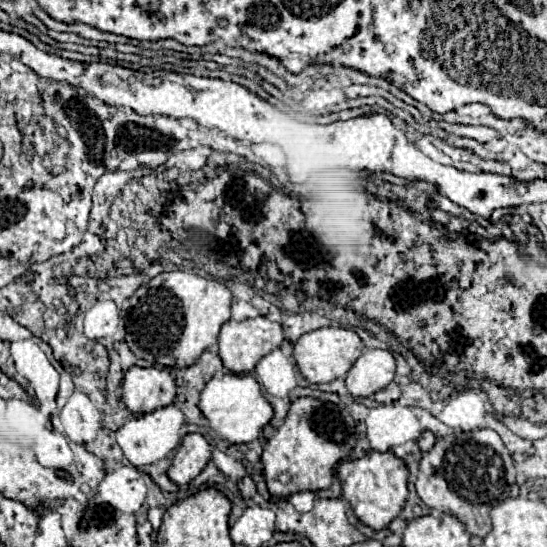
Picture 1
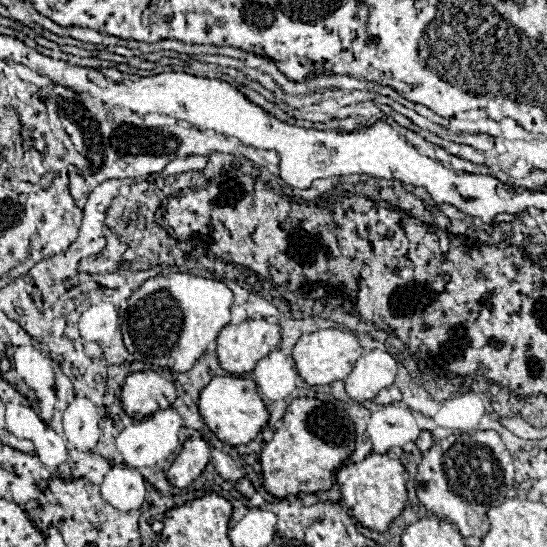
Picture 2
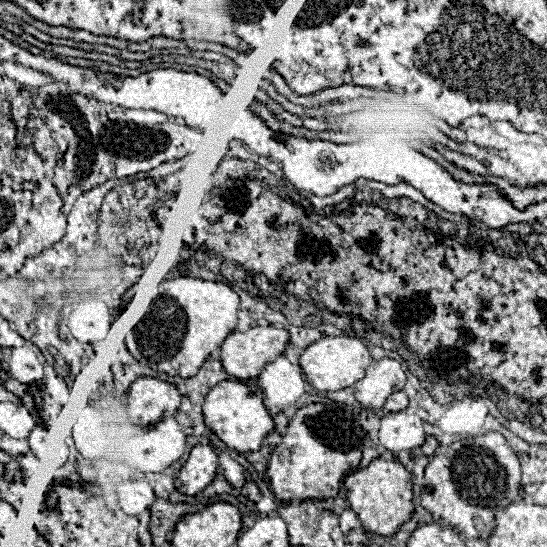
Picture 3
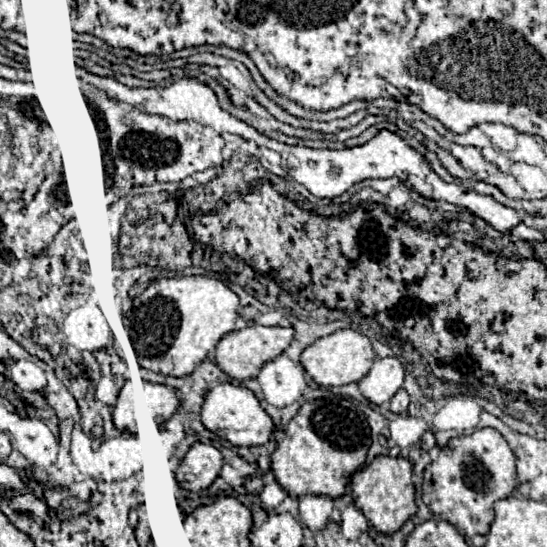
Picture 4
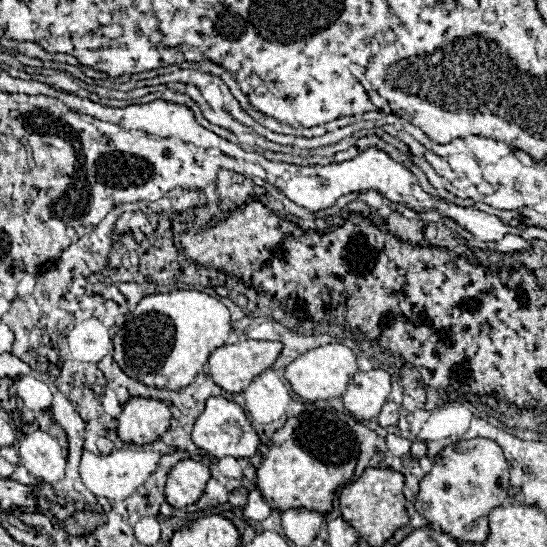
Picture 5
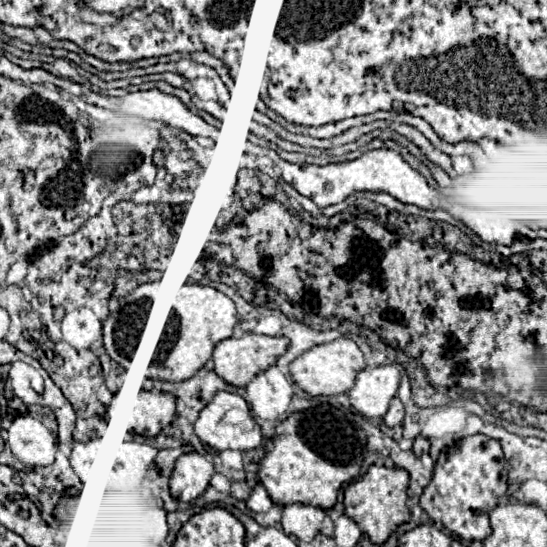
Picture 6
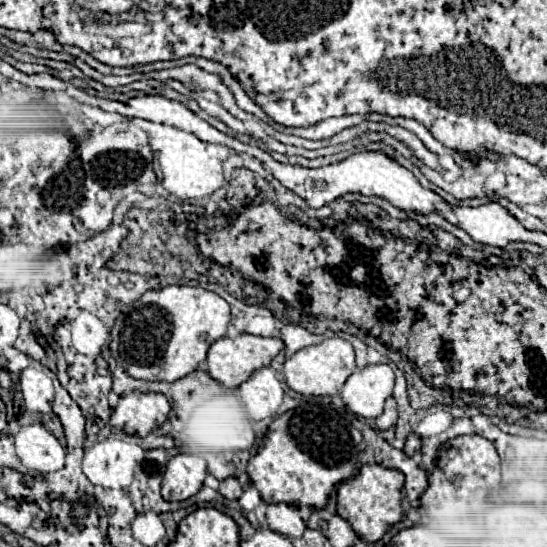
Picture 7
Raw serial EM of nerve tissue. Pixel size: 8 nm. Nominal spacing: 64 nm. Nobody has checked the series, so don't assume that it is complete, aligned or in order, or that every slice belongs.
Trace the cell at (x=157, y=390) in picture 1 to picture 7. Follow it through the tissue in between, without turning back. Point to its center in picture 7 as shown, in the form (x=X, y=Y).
(x=138, y=414)

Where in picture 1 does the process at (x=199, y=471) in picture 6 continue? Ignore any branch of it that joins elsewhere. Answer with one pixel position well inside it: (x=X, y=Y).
(x=195, y=453)

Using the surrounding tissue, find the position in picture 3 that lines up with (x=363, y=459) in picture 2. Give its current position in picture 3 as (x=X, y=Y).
(x=370, y=463)

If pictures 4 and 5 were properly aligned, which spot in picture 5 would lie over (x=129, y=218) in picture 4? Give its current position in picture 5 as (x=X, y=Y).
(x=112, y=234)

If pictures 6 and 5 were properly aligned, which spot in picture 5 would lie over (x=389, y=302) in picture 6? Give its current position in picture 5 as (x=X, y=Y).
(x=381, y=307)

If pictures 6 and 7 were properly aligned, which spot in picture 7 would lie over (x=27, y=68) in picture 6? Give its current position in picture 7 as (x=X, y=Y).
(x=31, y=69)

